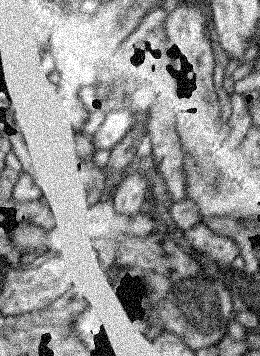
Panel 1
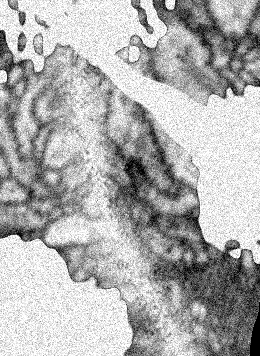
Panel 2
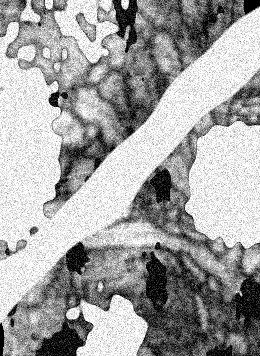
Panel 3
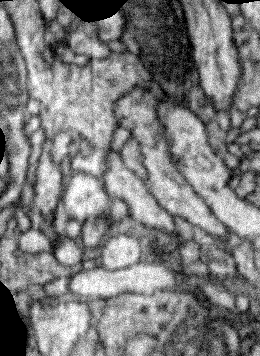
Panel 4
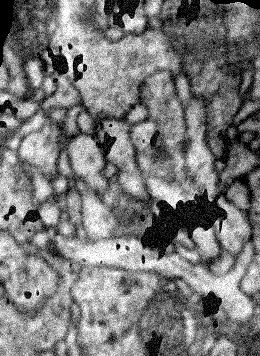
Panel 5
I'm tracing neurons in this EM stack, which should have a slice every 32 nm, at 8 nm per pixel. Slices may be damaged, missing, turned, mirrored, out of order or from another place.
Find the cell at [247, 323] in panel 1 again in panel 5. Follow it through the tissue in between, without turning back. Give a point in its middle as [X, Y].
[225, 352]

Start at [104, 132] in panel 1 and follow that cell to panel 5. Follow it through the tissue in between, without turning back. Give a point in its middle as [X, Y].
[88, 159]

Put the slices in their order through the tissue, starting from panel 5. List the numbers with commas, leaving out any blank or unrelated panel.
5, 3, 4, 2, 1

